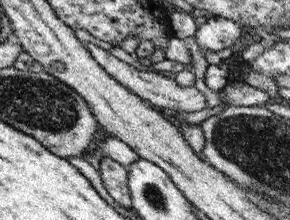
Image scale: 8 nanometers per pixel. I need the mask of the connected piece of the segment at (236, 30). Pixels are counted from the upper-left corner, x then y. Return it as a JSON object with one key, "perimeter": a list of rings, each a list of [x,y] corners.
{"perimeter":[[[209,17],[205,24],[201,24],[194,39],[197,45],[209,53],[223,51],[232,47],[242,36],[238,23],[225,19],[225,17]]]}

